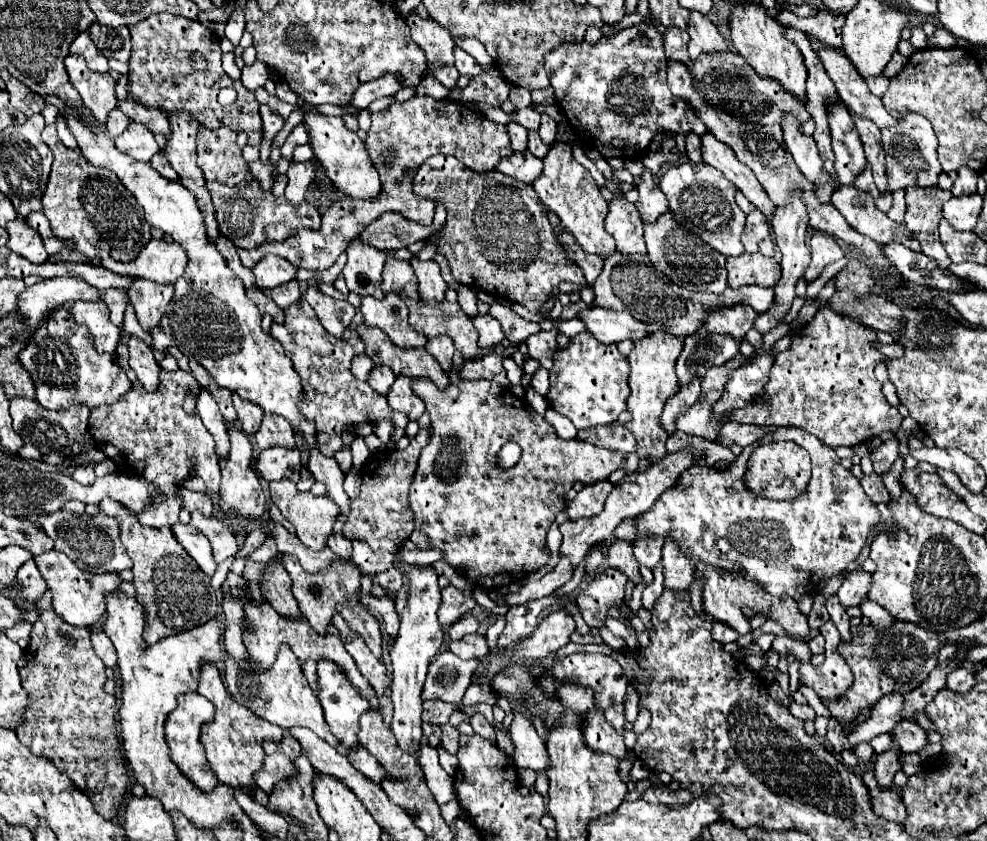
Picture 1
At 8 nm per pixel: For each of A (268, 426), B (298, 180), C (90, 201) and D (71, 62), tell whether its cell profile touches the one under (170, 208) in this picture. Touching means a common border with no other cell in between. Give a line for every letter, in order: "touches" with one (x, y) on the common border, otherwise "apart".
A: touches (282, 418)
B: apart
C: touches (122, 185)
D: touches (96, 122)

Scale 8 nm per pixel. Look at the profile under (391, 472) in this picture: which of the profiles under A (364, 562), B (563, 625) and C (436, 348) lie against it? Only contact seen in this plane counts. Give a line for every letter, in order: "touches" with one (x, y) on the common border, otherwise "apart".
A: touches (371, 547)
B: apart
C: apart

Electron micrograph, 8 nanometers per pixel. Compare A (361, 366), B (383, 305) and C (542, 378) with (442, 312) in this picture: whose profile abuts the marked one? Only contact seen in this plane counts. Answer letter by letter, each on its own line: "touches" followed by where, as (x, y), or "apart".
A: apart
B: touches (408, 322)
C: apart

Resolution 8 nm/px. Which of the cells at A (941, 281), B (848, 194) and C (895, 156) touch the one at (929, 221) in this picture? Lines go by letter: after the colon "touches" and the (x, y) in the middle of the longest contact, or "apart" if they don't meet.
A: touches (930, 258)
B: touches (913, 235)
C: touches (921, 187)

